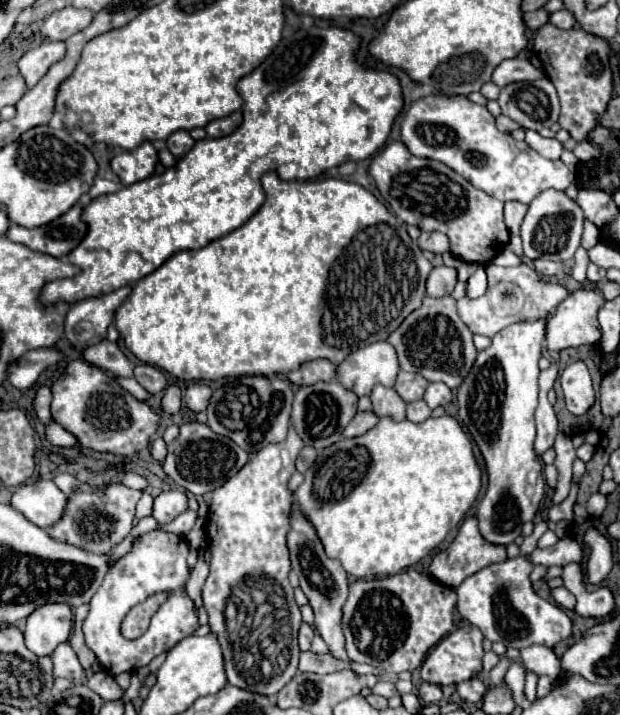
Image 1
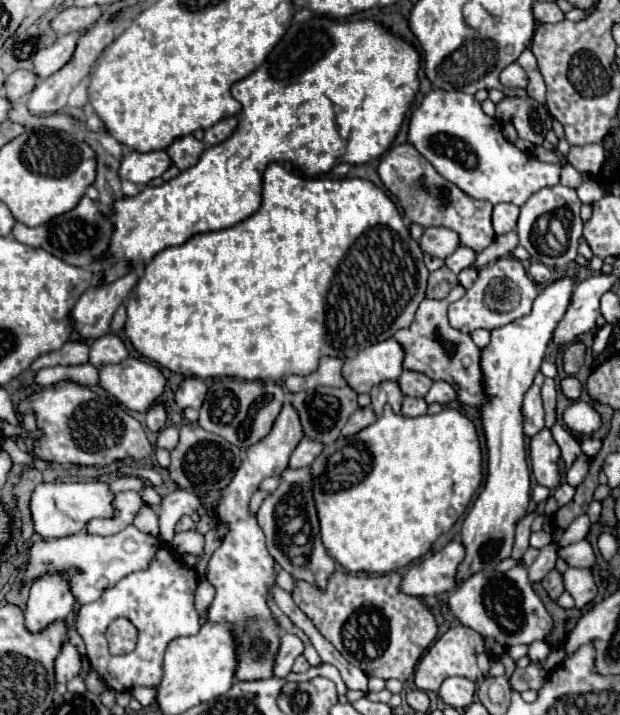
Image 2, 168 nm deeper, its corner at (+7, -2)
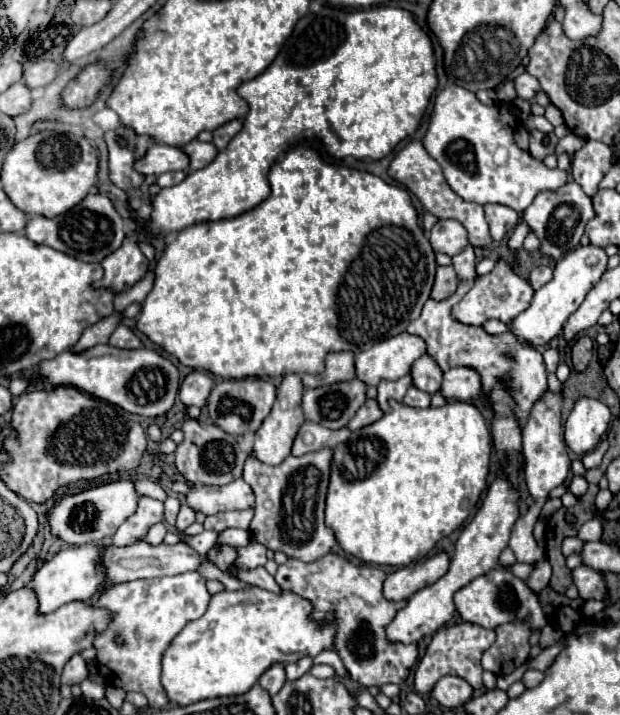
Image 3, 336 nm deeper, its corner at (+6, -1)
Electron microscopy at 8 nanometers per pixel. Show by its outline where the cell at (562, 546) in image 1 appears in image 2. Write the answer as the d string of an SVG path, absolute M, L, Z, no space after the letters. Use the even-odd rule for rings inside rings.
M582 540L582 542L576 542L576 544L568 544L568 546L560 546L558 548L558 556L568 566L574 566L574 568L592 568L594 562L596 562L594 550L592 550L588 540Z

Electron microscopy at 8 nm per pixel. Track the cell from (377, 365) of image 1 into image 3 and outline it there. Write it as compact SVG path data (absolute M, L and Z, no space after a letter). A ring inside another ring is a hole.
M399 333L371 349L355 355L357 379L377 385L381 379L395 381L411 371L411 365L425 353L425 341L411 333Z

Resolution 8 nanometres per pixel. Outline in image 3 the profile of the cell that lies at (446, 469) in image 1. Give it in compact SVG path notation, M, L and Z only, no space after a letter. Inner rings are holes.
M449 401L443 407L427 407L427 409L417 409L409 407L405 403L393 403L393 411L383 415L379 421L373 425L367 425L359 431L353 431L351 437L335 447L333 455L333 465L331 465L331 483L329 483L329 493L327 493L327 509L325 509L325 521L327 525L335 531L335 537L343 551L347 555L357 557L363 563L369 565L393 565L393 567L403 567L409 563L421 561L435 545L439 539L451 535L455 529L459 529L471 513L477 511L479 499L483 491L487 489L487 475L489 475L489 463L491 463L491 433L487 429L487 423L481 415L481 411L465 401Z

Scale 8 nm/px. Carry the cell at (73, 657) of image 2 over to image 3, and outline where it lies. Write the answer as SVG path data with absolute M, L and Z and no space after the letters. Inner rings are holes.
M73 655L73 657L67 661L65 669L63 669L61 683L73 687L73 685L79 685L87 675L89 675L89 671L87 671L85 659L83 659L81 655Z

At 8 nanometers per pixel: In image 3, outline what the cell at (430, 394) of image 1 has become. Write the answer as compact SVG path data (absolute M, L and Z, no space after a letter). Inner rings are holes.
M453 367L443 375L441 393L445 395L445 399L477 399L483 393L481 377L471 367Z

